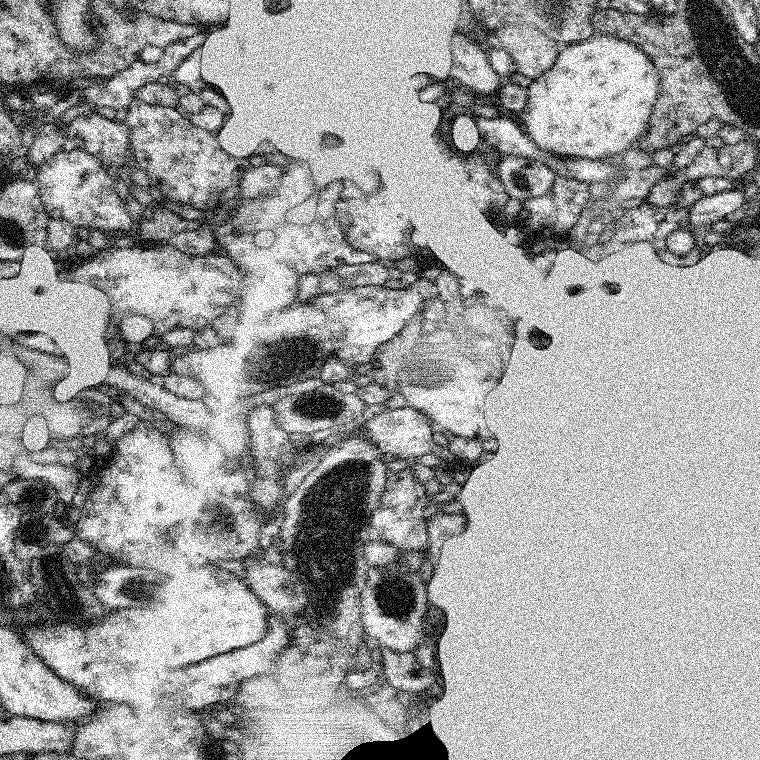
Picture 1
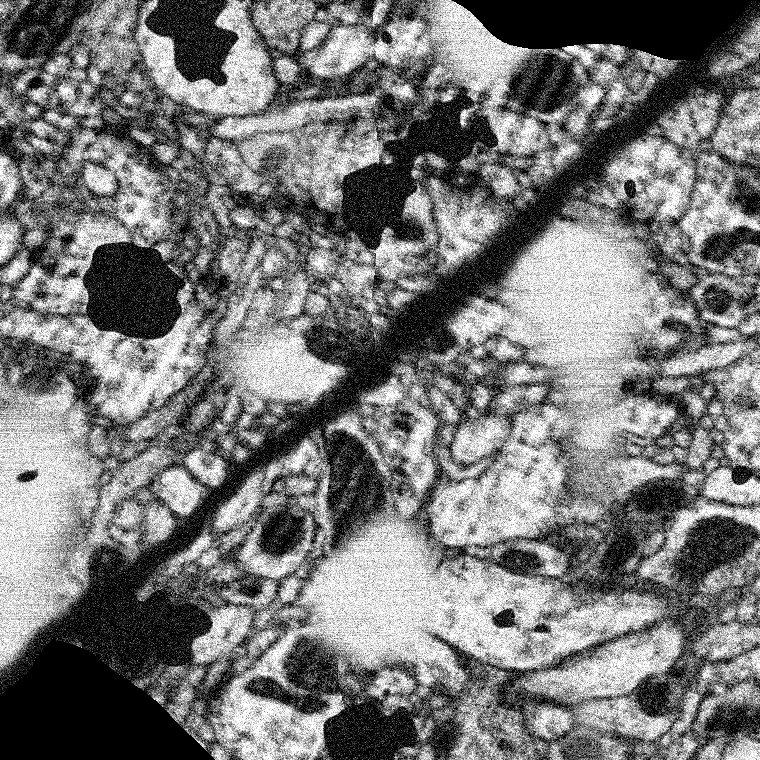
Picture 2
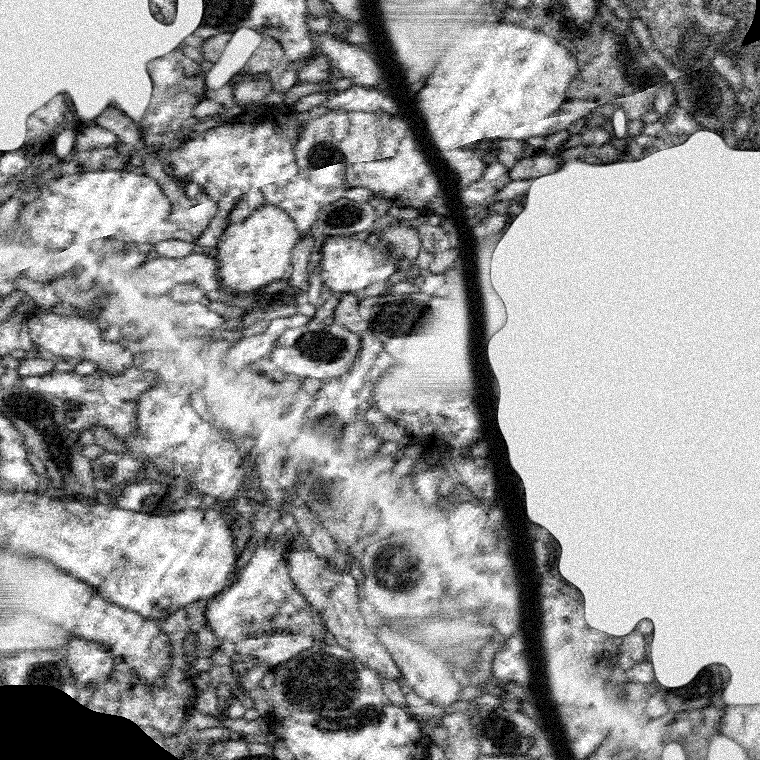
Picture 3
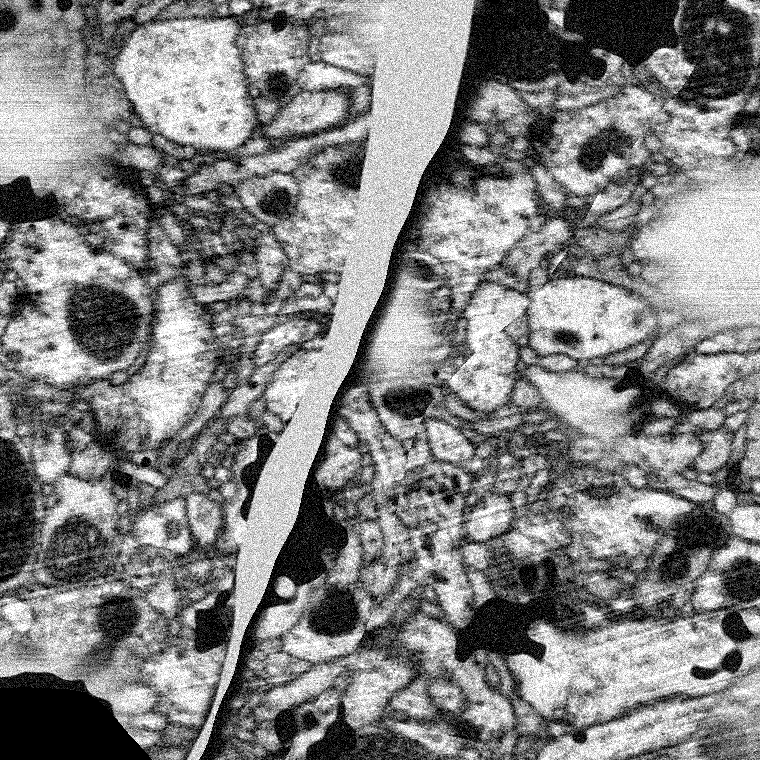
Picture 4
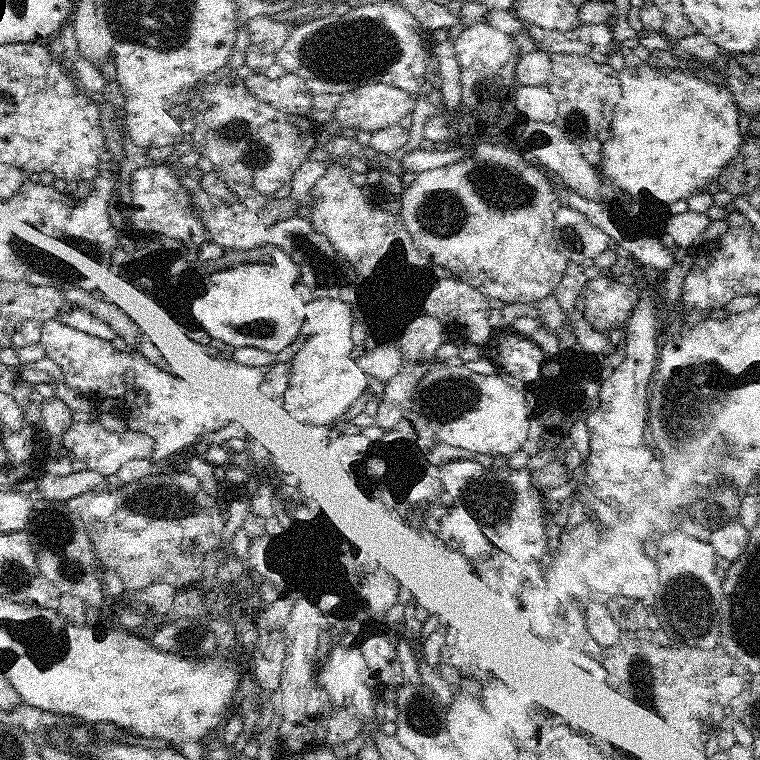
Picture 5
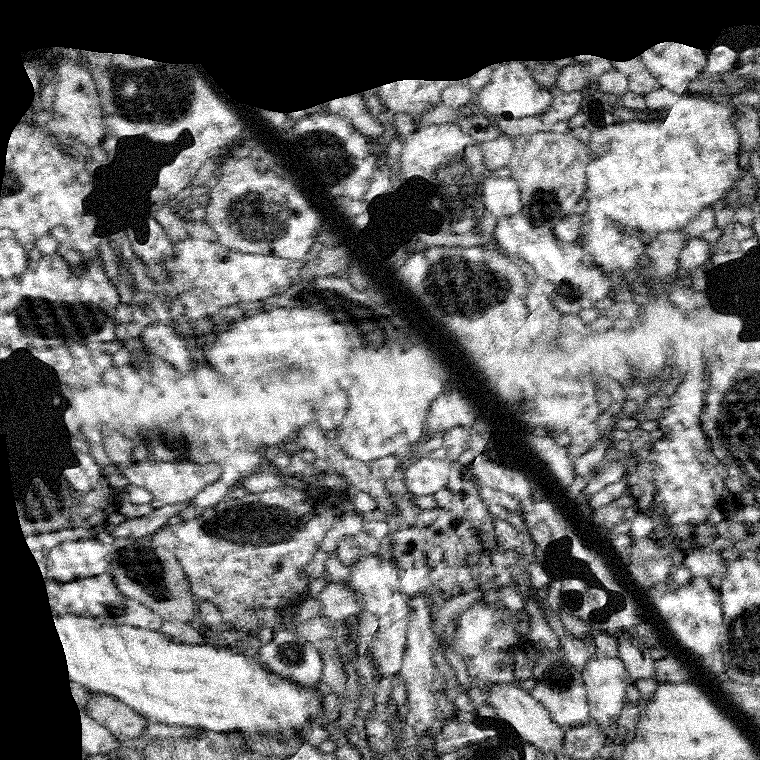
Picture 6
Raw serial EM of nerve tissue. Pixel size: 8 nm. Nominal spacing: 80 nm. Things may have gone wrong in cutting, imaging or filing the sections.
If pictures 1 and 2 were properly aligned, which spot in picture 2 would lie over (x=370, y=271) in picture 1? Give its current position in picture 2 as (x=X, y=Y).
(x=398, y=297)

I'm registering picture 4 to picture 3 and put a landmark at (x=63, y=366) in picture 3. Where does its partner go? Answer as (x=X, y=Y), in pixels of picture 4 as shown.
(x=657, y=485)

